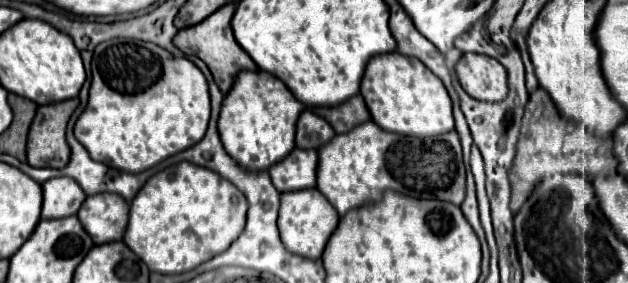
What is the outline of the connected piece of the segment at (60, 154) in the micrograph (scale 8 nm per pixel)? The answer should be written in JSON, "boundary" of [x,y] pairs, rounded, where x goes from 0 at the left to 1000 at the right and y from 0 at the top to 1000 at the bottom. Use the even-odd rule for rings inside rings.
{"boundary":[[[124,346],[61,375],[57,417],[45,473],[45,580],[102,594],[111,565],[111,516],[105,502],[105,438],[127,367]]]}

